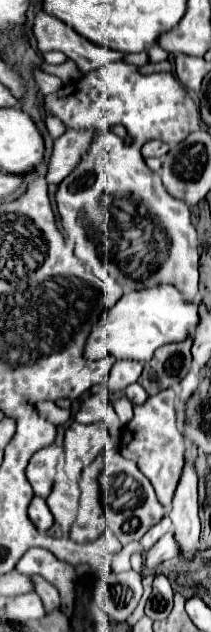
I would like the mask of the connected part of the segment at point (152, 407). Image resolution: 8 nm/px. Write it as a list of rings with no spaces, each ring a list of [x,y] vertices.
[[[166,388],[156,396],[150,396],[144,404],[134,404],[134,420],[130,420],[128,426],[122,430],[122,442],[120,442],[122,456],[138,462],[138,468],[150,480],[158,500],[166,508],[172,502],[172,494],[184,466],[184,450],[186,450],[184,438],[176,426],[174,400],[176,392],[172,388]]]

